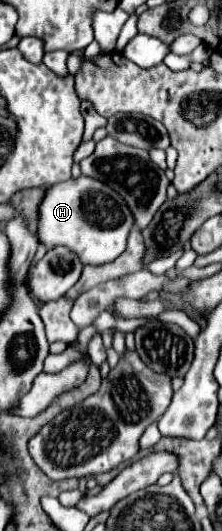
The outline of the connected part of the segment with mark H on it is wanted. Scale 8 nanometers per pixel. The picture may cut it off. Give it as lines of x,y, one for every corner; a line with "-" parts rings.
80,175
78,179
68,179
64,183
56,183
46,189
44,199
38,207
38,233
36,235
38,235
38,241
46,249
54,249
62,245
68,251
72,251
84,265
104,265
124,253
126,239
132,227
134,227
132,213
128,211
124,199
116,191
112,191
108,185
104,185
102,181

